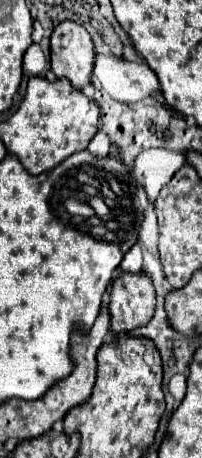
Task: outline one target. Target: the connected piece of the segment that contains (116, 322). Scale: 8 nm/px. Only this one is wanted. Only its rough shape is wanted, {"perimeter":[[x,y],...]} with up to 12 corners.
{"perimeter":[[122,274],[112,284],[110,330],[116,336],[154,316],[152,280]]}

